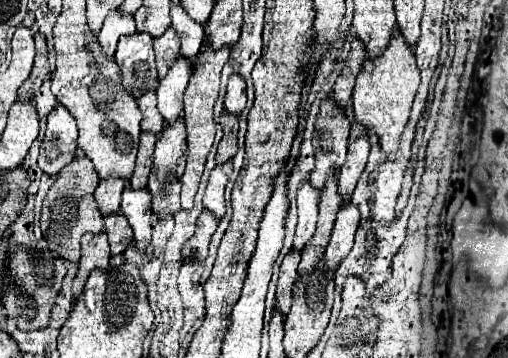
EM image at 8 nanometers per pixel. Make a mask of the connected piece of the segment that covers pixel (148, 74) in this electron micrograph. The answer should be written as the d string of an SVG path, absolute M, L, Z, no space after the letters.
M134 33L118 41L114 61L120 67L122 87L140 99L146 91L158 85L158 75L154 69L154 49L152 37L146 33Z

